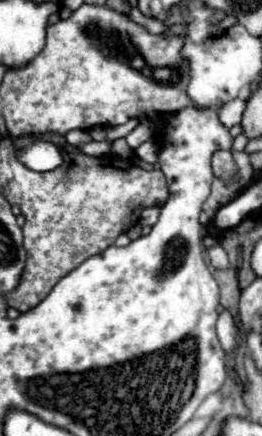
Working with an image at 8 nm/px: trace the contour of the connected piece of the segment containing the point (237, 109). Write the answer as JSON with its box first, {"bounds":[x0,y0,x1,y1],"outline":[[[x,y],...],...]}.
{"bounds":[218,97,246,127],"outline":[[[236,97],[234,101],[226,103],[226,105],[218,111],[220,121],[222,121],[226,127],[234,127],[236,123],[242,121],[242,113],[244,113],[244,109],[246,109],[246,101],[240,99],[240,97]]]}

